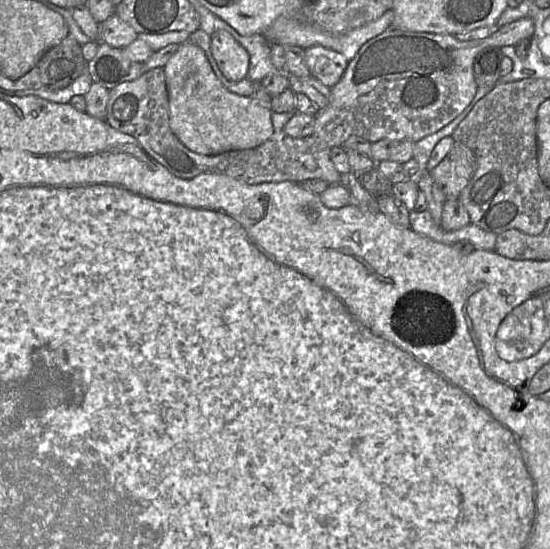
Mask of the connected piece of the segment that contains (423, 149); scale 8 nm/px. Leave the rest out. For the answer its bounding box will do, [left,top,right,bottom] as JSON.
[410,86,494,184]

